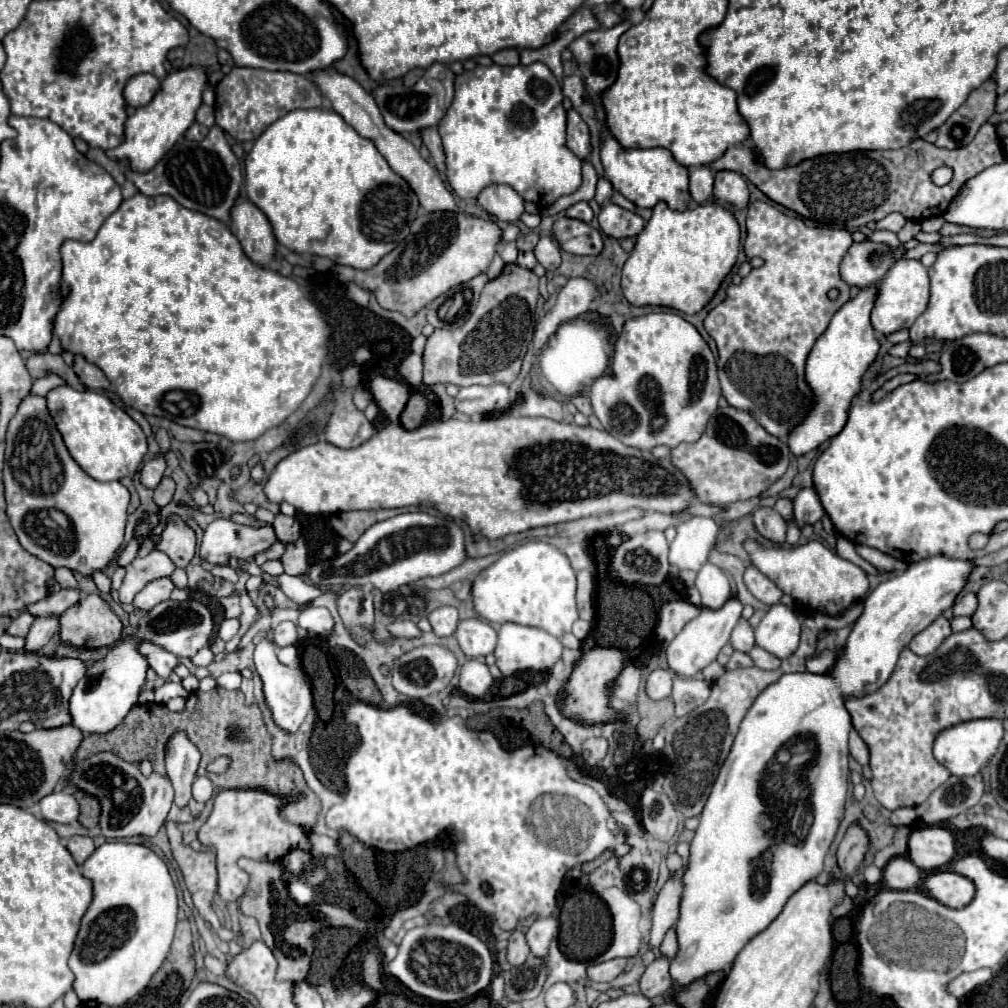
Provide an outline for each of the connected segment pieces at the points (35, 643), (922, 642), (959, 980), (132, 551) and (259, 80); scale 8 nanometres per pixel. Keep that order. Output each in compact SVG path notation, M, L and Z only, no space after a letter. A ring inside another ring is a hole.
M37 618L25 638L25 652L39 652L57 632L57 618Z
M939 616L931 626L927 626L923 632L919 632L911 644L909 644L909 650L913 650L917 656L929 656L933 654L941 644L943 640L951 634L951 626L949 626L949 620Z
M981 968L981 970L975 970L975 972L965 972L965 974L959 974L957 978L953 978L947 984L947 992L953 994L955 998L963 998L973 988L985 984L989 978L991 978L991 970L989 968Z
M133 538L133 540L129 542L129 546L123 550L123 554L119 556L119 566L127 566L127 564L137 556L137 550L139 550L139 546L137 546L137 540Z
M235 66L215 86L217 126L221 126L229 136L233 136L239 142L257 140L257 136L261 136L261 132L265 132L265 128L273 124L273 120L279 120L281 116L285 116L285 112L291 112L293 108L321 106L323 96L315 88L315 84L307 76L293 72L269 72L261 68Z

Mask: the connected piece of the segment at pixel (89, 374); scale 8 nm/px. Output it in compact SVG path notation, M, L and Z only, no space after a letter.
M75 356L75 364L73 364L73 370L75 374L79 376L79 380L83 382L85 388L89 390L109 390L111 384L109 380L105 378L105 374L95 366L95 364L89 364L85 358L81 356Z

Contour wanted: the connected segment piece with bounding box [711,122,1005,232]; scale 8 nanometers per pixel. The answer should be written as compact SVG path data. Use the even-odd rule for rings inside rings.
M983 124L975 140L965 148L947 150L947 168L963 170L953 174L953 180L945 186L937 186L931 180L931 172L939 168L939 148L925 140L913 140L899 150L871 150L871 152L849 152L849 154L827 154L813 160L803 160L797 166L783 170L767 170L757 162L751 144L741 142L727 148L727 152L711 162L711 170L733 170L753 182L769 200L795 210L797 214L845 230L859 228L871 220L881 220L891 212L901 212L909 220L925 220L941 216L949 208L955 194L961 190L965 180L973 178L981 170L1003 162L1001 140L993 124Z

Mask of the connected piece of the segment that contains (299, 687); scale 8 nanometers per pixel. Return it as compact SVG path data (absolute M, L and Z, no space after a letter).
M267 634L255 648L255 668L263 680L263 692L267 698L267 704L273 712L273 720L277 726L281 726L287 732L295 732L301 722L305 720L307 712L313 706L313 696L311 696L311 688L307 682L305 674L297 674L293 672L289 666L283 666L277 658L277 644L273 642L271 634Z

